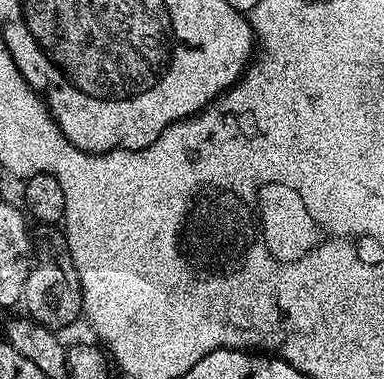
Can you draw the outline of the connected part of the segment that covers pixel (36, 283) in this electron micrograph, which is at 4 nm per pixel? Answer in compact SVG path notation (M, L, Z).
M42 224L37 229L32 234L32 265L24 284L21 305L26 306L25 313L35 322L62 332L65 326L83 317L80 276L76 264L72 264L65 233L54 224Z

